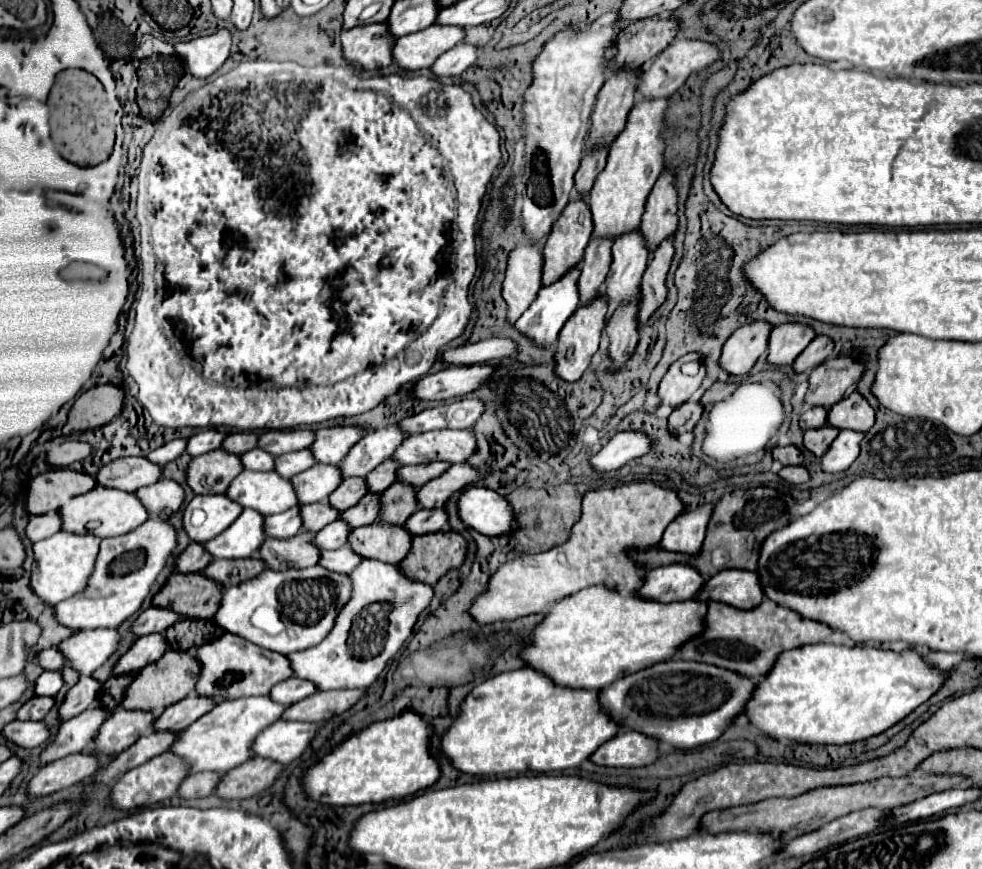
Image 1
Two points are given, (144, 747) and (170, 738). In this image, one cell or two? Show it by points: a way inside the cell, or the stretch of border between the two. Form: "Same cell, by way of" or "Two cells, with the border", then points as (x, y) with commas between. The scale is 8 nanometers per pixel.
Same cell, by way of (158, 748)

